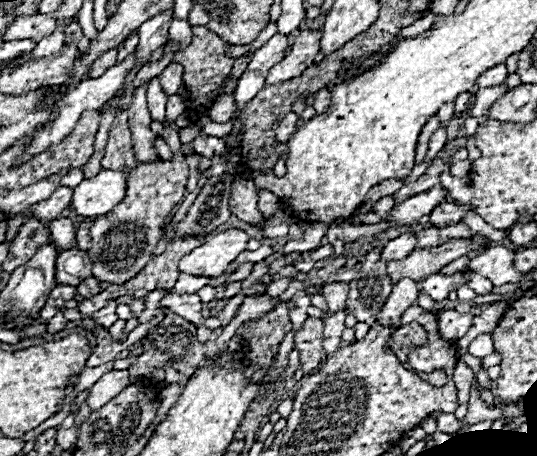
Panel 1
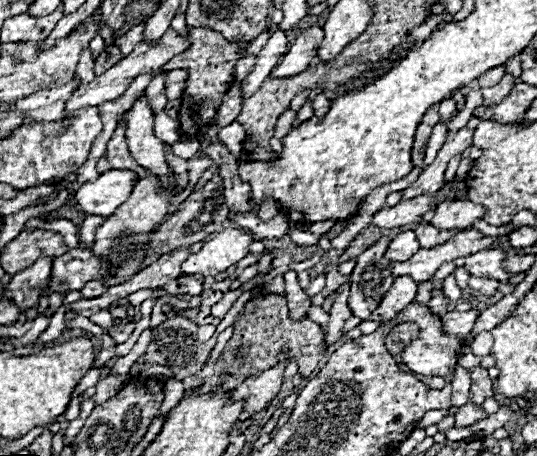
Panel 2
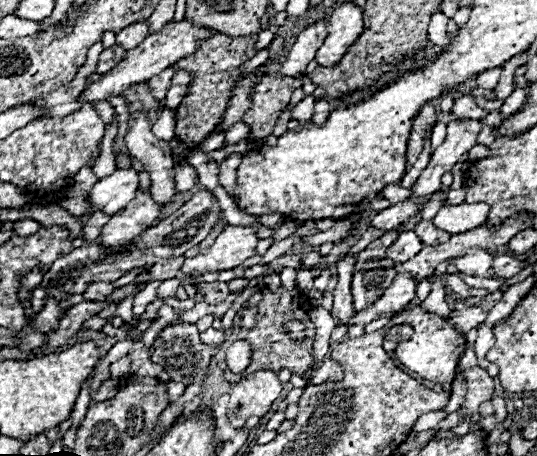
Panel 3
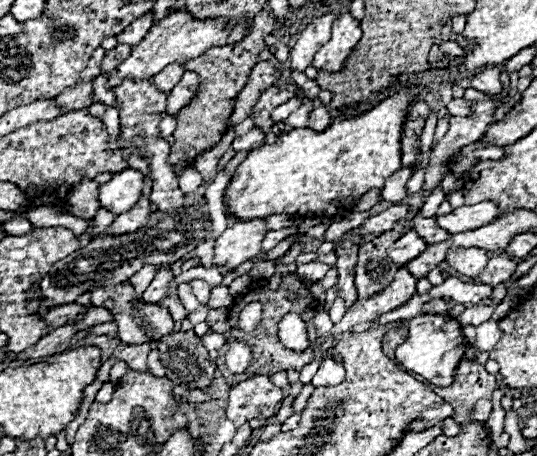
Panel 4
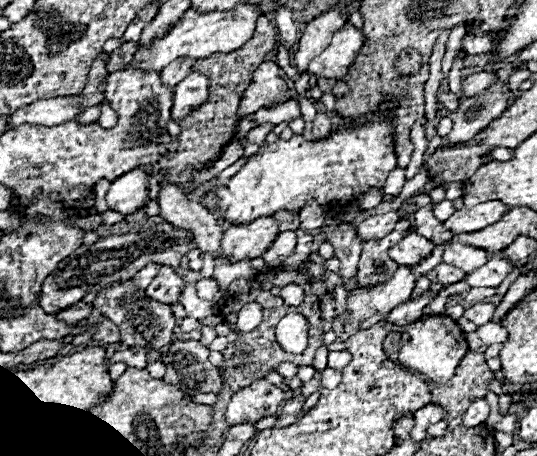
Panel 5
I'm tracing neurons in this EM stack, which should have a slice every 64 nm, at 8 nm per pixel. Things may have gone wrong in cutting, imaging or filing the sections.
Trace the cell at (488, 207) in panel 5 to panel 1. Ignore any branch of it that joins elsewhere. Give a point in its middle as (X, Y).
(450, 213)

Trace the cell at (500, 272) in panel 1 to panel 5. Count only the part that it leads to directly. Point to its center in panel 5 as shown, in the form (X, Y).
(457, 255)

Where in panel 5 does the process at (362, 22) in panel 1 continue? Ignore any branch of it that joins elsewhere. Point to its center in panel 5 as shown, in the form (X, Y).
(333, 63)

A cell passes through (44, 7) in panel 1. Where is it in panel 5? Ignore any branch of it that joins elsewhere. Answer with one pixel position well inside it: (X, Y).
(16, 11)

